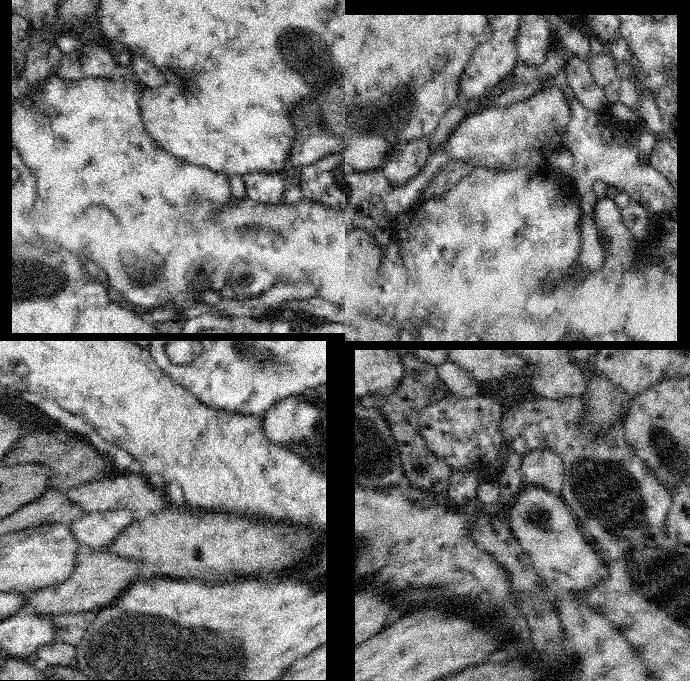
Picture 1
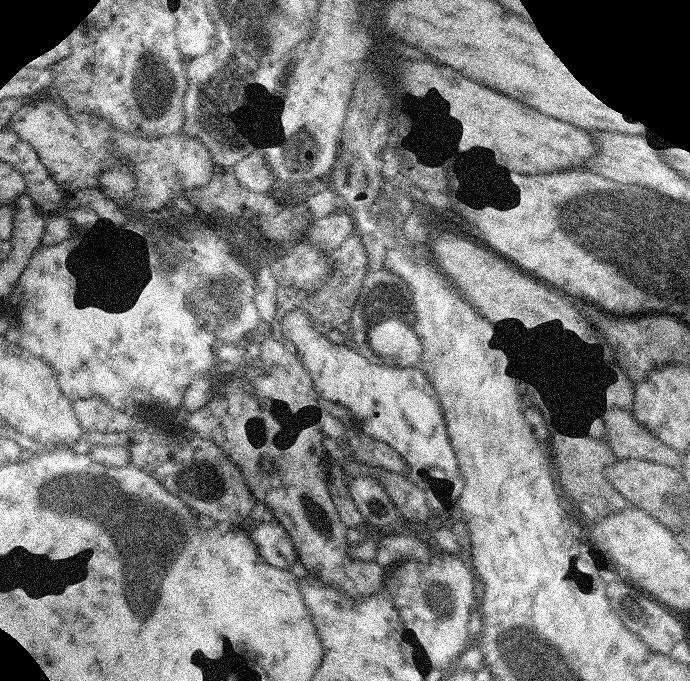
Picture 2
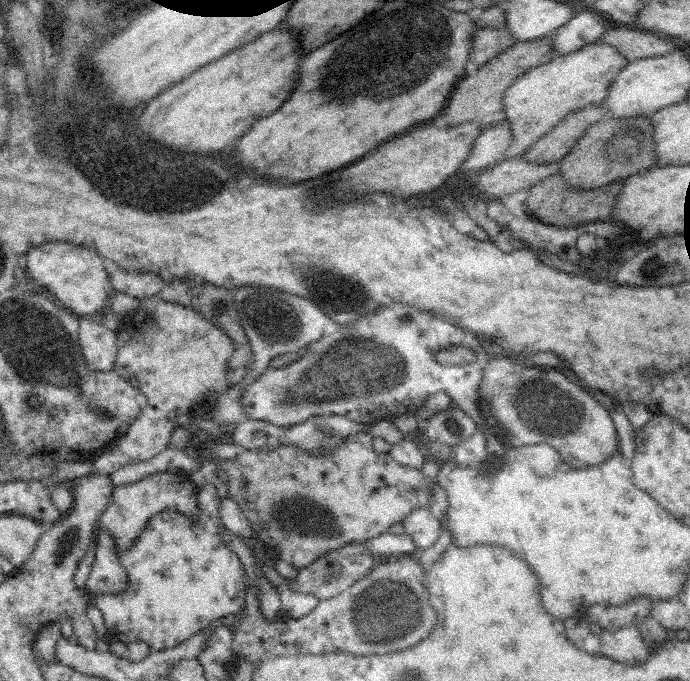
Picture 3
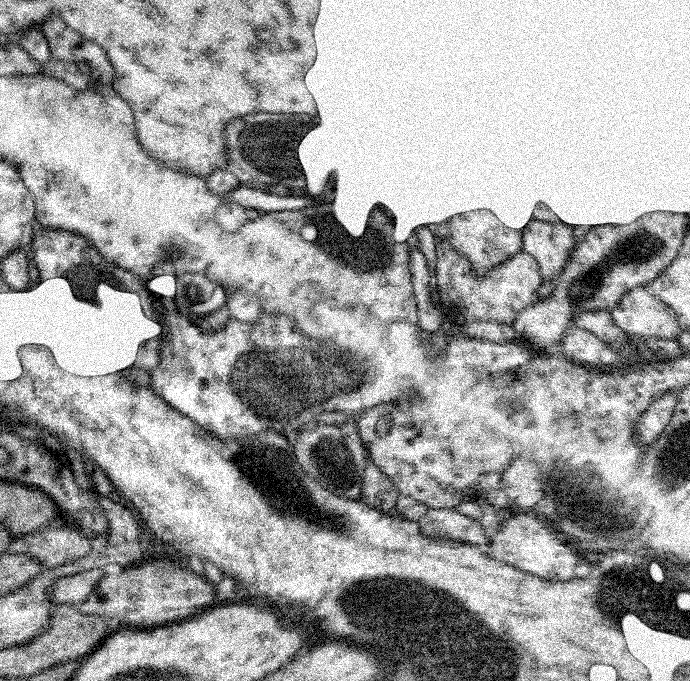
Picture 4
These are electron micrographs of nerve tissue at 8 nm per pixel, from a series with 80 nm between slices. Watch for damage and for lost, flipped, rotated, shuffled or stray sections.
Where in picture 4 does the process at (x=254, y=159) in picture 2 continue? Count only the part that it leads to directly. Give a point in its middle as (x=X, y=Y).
(x=522, y=486)

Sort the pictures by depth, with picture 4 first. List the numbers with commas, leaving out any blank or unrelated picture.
4, 3, 1, 2

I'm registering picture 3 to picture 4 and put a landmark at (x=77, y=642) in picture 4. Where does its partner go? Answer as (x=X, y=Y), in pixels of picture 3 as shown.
(x=486, y=83)

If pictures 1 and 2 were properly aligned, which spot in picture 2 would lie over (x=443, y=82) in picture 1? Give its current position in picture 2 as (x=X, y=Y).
(x=31, y=476)

